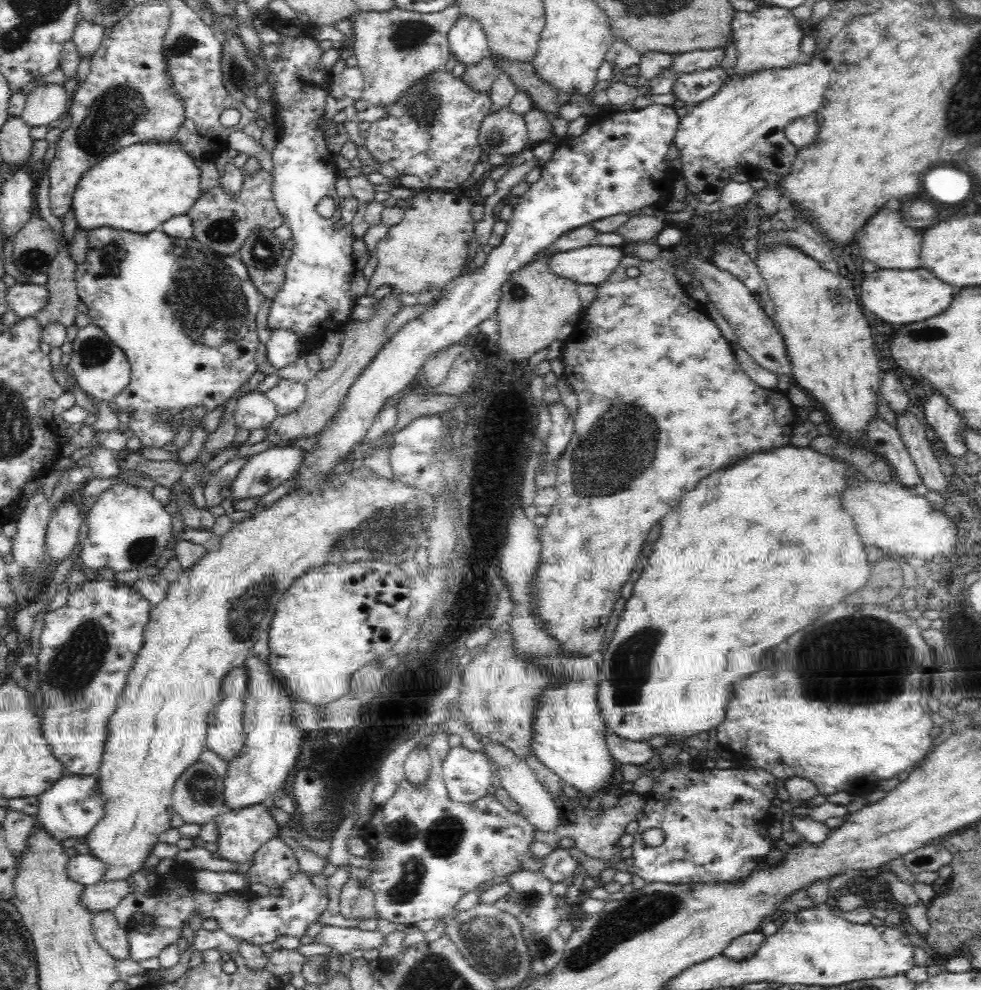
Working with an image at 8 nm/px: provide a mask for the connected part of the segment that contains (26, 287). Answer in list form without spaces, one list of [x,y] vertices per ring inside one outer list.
[[[29,282],[16,283],[7,294],[7,307],[20,320],[36,317],[36,314],[48,304],[50,295],[45,285]]]

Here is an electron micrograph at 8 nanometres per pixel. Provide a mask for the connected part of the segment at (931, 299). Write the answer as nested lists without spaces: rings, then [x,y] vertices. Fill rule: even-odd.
[[[878,269],[876,272],[866,273],[864,281],[860,284],[860,304],[870,310],[878,318],[890,324],[910,324],[930,318],[932,314],[940,314],[944,306],[952,300],[952,288],[944,286],[938,278],[934,278],[928,270],[886,270]]]

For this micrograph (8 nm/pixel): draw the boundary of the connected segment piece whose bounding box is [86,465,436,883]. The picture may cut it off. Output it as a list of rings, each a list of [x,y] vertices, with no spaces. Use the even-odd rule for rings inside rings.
[[[364,465],[361,468],[353,469],[351,472],[336,470],[336,474],[328,480],[324,490],[318,496],[303,496],[303,494],[293,494],[289,492],[278,502],[274,502],[270,508],[258,512],[255,516],[250,516],[239,523],[234,523],[231,529],[220,539],[215,539],[210,545],[206,556],[201,558],[190,568],[183,569],[182,574],[176,582],[169,585],[166,591],[166,598],[158,605],[149,610],[148,620],[145,622],[141,634],[141,647],[137,650],[133,663],[129,666],[124,686],[121,688],[120,696],[117,700],[116,708],[109,716],[107,722],[107,735],[104,739],[104,752],[97,770],[97,792],[102,797],[102,809],[104,816],[96,822],[96,826],[86,834],[86,846],[88,854],[96,858],[102,867],[104,867],[104,876],[100,881],[104,883],[114,883],[126,881],[132,874],[141,871],[146,859],[152,855],[152,850],[160,840],[160,834],[164,834],[171,829],[171,819],[175,816],[173,808],[172,794],[176,780],[182,776],[189,766],[199,761],[199,756],[206,752],[206,733],[207,733],[207,714],[211,708],[214,708],[222,700],[222,678],[234,670],[236,667],[242,667],[245,658],[252,650],[254,643],[258,640],[260,633],[269,628],[273,614],[274,606],[280,600],[280,594],[284,595],[285,590],[303,574],[306,574],[312,567],[323,565],[324,563],[334,561],[355,561],[356,559],[382,559],[382,561],[392,561],[400,566],[404,560],[414,559],[418,548],[427,548],[429,541],[426,534],[426,522],[434,518],[436,511],[432,512],[434,504],[428,499],[429,496],[421,490],[408,488],[398,480],[386,482],[383,478],[372,474]]]

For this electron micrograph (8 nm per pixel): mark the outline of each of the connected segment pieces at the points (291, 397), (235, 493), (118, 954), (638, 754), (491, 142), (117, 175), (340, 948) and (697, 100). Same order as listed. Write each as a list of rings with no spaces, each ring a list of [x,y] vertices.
[[[280,378],[265,396],[275,404],[277,414],[284,416],[296,410],[305,401],[306,394],[306,385],[302,382]]]
[[[298,447],[270,448],[249,457],[236,478],[228,485],[228,500],[248,500],[262,496],[290,480],[296,467],[304,460]]]
[[[111,910],[93,915],[91,927],[96,943],[114,960],[132,960],[128,935],[120,929]]]
[[[609,729],[606,738],[608,739],[608,749],[610,749],[610,753],[618,765],[622,763],[637,766],[648,764],[652,758],[656,758],[660,754],[658,747],[651,746],[647,741],[622,740]]]
[[[506,108],[484,118],[480,134],[480,148],[491,154],[504,154],[509,159],[528,146],[529,134],[523,116]]]
[[[146,142],[136,143],[123,149],[117,150],[112,154],[106,156],[106,158],[100,159],[100,162],[91,166],[88,170],[84,171],[81,179],[77,182],[76,190],[73,194],[72,208],[74,209],[74,218],[76,218],[77,226],[84,232],[90,232],[90,230],[96,230],[96,228],[114,228],[116,230],[124,230],[126,232],[132,232],[136,234],[148,234],[152,230],[156,230],[158,226],[161,226],[163,222],[170,220],[176,216],[187,214],[192,208],[192,205],[196,202],[196,199],[202,194],[199,188],[201,170],[198,164],[194,164],[192,159],[185,153],[177,148],[176,143],[158,143],[158,142]]]
[[[323,924],[312,933],[316,943],[328,944],[336,953],[350,954],[356,950],[379,950],[386,938],[379,930],[359,930]]]
[[[720,66],[698,69],[691,73],[680,71],[673,80],[671,92],[676,96],[676,100],[684,102],[690,109],[718,94],[728,80],[730,80],[730,72],[726,72]]]

